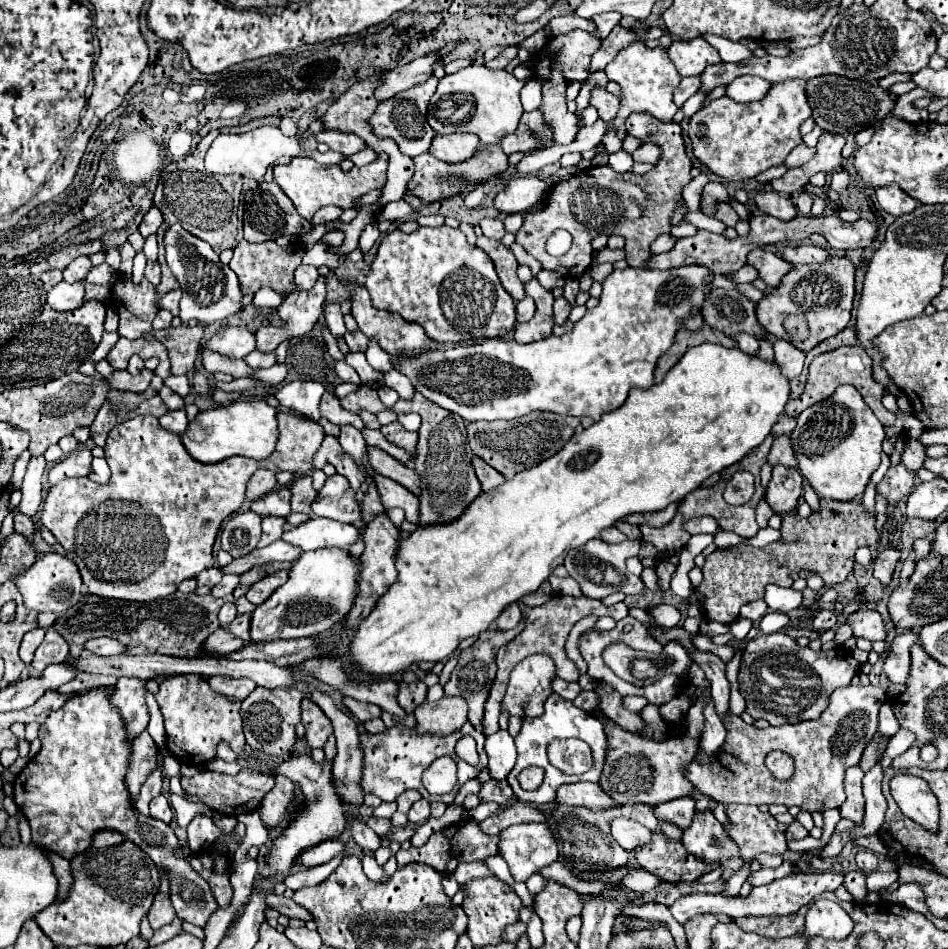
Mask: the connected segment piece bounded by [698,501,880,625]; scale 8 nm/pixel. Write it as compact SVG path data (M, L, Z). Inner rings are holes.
M820 501L820 511L812 513L808 519L794 513L784 515L780 529L782 539L772 545L760 549L740 543L736 547L716 549L706 557L706 563L702 567L702 585L698 587L698 591L706 595L706 603L702 605L704 617L726 625L734 623L742 605L764 597L764 587L768 583L790 587L790 571L816 571L824 579L826 587L844 581L852 571L854 551L862 545L876 545L880 541L880 533L874 523L874 515L864 511L858 501Z

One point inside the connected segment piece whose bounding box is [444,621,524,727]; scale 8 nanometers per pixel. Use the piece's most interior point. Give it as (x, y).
(471, 679)

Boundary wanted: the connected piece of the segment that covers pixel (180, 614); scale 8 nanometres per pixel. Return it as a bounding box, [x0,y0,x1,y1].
[52,591,230,657]

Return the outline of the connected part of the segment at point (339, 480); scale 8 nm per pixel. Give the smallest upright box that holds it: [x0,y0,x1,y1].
[310,473,362,523]

